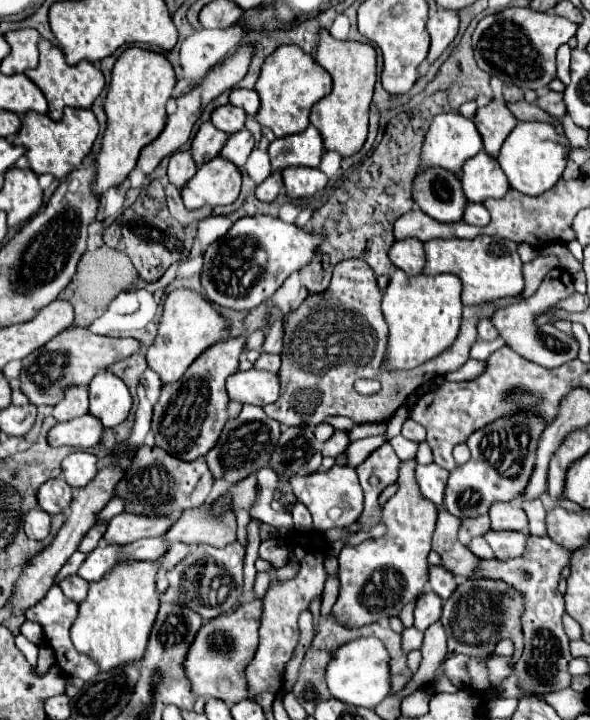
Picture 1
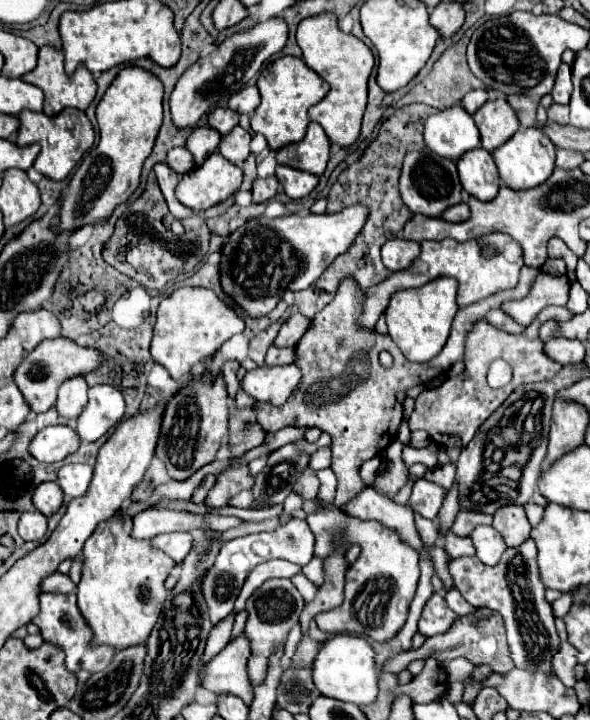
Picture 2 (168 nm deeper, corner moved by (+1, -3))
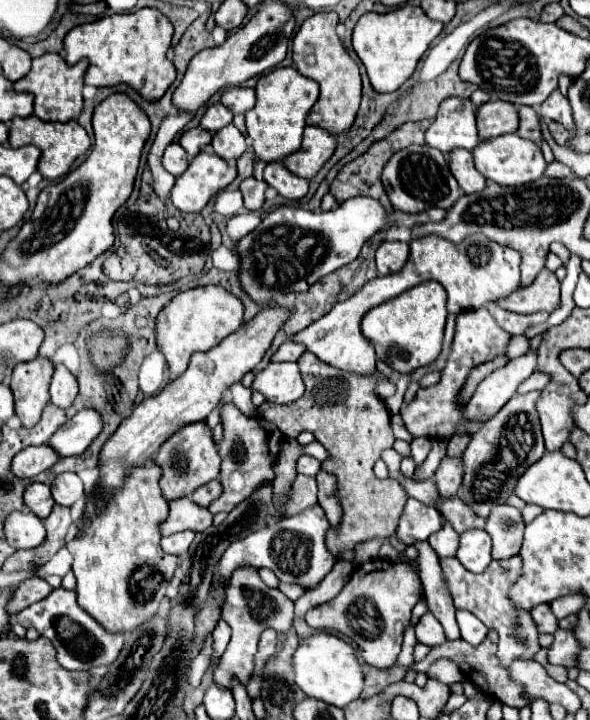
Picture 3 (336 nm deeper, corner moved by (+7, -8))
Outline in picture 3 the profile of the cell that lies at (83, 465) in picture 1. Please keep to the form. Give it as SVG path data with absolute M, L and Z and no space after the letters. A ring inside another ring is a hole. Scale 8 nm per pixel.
M60 473L52 483L52 497L58 505L72 507L76 501L84 499L84 485L76 473Z

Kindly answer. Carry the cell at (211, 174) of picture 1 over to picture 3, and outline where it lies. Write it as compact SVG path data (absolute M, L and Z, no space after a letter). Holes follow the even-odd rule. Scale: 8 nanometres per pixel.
M202 151L190 167L176 177L170 191L170 201L182 213L200 213L206 203L236 179L236 167L228 165L222 157Z

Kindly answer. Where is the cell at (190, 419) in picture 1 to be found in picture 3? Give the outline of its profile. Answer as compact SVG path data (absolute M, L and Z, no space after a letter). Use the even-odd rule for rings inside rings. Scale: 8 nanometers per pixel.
M196 421L194 425L184 425L182 429L178 429L172 437L168 437L168 441L164 441L154 461L162 469L160 489L168 501L190 495L196 487L212 479L218 479L218 473L220 473L218 447L214 443L212 429L208 427L206 421Z

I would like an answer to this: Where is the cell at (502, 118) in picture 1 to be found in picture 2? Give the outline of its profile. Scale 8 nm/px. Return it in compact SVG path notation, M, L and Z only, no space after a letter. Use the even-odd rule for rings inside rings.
M496 98L480 106L474 114L474 120L480 130L482 148L488 152L502 146L520 128L518 116L506 98Z

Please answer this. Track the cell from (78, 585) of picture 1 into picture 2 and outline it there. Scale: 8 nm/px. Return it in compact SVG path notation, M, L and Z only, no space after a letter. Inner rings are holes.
M60 572L46 576L42 580L42 588L40 588L40 592L60 592L60 594L74 592L74 590L76 590L76 584L66 574L60 574Z

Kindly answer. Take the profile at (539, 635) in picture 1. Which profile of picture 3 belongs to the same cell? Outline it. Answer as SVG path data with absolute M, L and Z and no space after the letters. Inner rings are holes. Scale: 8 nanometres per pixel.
M520 555L504 559L504 561L492 561L484 573L472 573L456 561L456 557L450 559L440 559L442 571L446 575L454 607L456 609L468 609L474 613L486 627L496 629L500 635L498 641L498 661L504 667L510 667L512 661L516 659L534 659L534 655L540 651L538 643L538 627L532 619L532 613L524 613L524 609L516 609L508 601L508 589L516 583L516 577L520 577Z

